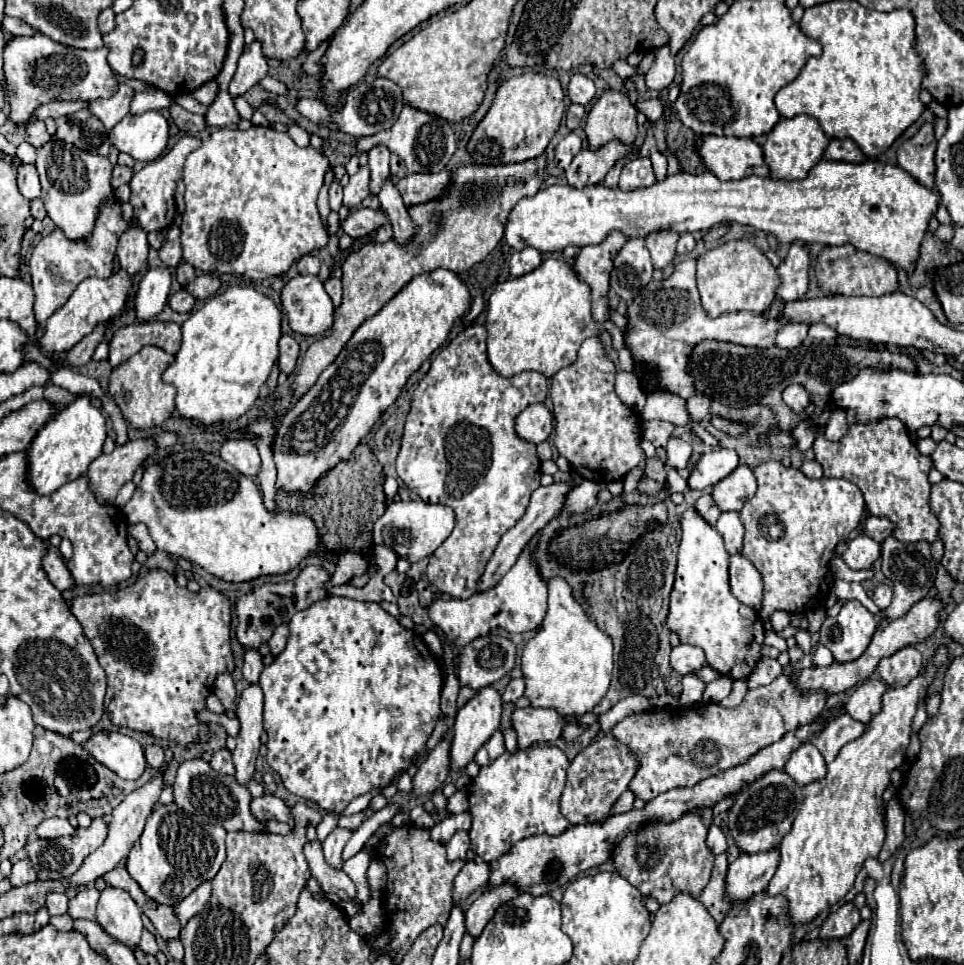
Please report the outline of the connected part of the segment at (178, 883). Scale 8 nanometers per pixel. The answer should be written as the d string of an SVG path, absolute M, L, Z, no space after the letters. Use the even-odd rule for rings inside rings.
M177 804L159 806L147 818L139 842L127 856L127 870L139 882L143 892L159 904L175 906L189 896L201 882L211 880L225 860L225 830L221 826L197 822ZM171 878L171 884L167 880Z

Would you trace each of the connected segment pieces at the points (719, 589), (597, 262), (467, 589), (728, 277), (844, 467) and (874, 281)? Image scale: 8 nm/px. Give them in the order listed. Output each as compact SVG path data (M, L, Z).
M689 508L681 518L681 542L679 542L679 562L675 572L675 584L671 590L671 602L669 602L669 616L667 616L667 628L675 632L681 640L681 644L699 646L705 652L707 666L711 666L721 676L729 676L731 680L745 680L757 666L761 658L761 646L765 640L765 628L759 618L759 614L741 604L729 588L729 554L723 546L723 538L719 532L709 526L693 508Z
M613 232L603 244L585 246L573 258L573 270L581 282L591 290L591 310L595 322L609 320L609 274L613 270L613 258L629 238L621 232Z
M473 324L459 332L443 350L435 354L429 372L415 388L395 464L399 478L421 500L451 506L455 510L455 528L451 536L429 556L427 564L429 582L441 594L449 594L453 598L469 598L477 592L477 582L501 536L525 514L531 492L541 486L541 462L537 458L535 444L521 440L513 426L515 416L521 410L525 410L531 402L535 404L545 400L547 378L539 372L523 372L511 380L499 376L487 360L485 338L485 326Z
M731 240L719 248L705 252L697 260L697 288L701 292L703 308L711 318L727 312L753 310L763 312L775 300L775 288L779 284L779 274L767 260L767 256L755 248L749 240Z
M847 414L847 424L849 424L849 432L839 440L839 442L831 442L823 436L823 426L819 426L819 434L813 442L813 454L815 460L823 466L823 474L831 476L831 478L845 478L849 482L853 482L865 496L867 508L873 516L885 516L895 524L893 536L901 542L929 542L933 544L939 536L939 520L931 514L929 510L929 490L931 484L927 480L929 470L933 468L933 460L931 456L923 456L915 442L909 436L909 430L905 428L903 422L897 422L897 418L881 418L881 422L869 422L869 426L861 426L859 422L853 422L853 418L849 418Z
M825 246L815 260L817 286L829 296L883 296L899 288L895 266L875 254L861 252L855 246Z

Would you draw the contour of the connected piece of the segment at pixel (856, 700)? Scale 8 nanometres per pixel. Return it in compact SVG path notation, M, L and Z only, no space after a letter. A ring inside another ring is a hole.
M865 680L855 688L847 702L847 714L859 722L869 722L881 712L881 694L885 694L887 684L881 680Z

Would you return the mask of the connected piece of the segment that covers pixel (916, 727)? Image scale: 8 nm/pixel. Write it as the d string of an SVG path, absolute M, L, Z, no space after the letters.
M923 701L919 704L917 712L913 718L913 723L911 726L912 733L918 733L922 728L923 724L927 721L927 712L926 712L926 701Z

